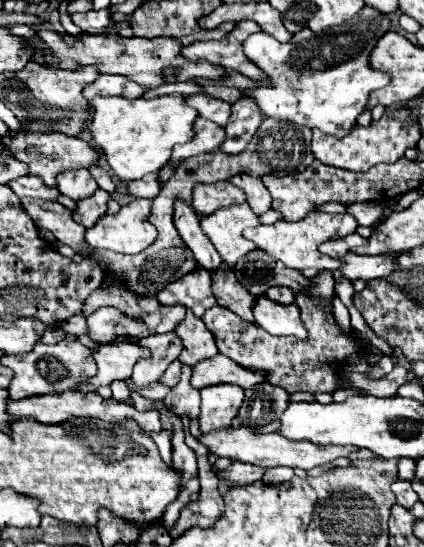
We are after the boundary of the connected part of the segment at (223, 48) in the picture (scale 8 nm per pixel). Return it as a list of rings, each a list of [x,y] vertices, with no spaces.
[[[244,21],[238,23],[238,27],[222,41],[204,41],[204,43],[192,43],[188,47],[182,49],[182,55],[190,61],[198,61],[198,59],[208,59],[214,65],[222,65],[226,69],[238,71],[250,79],[262,81],[264,83],[264,73],[260,71],[260,67],[256,67],[242,49],[242,43],[248,35],[262,31],[262,27],[256,21]]]

